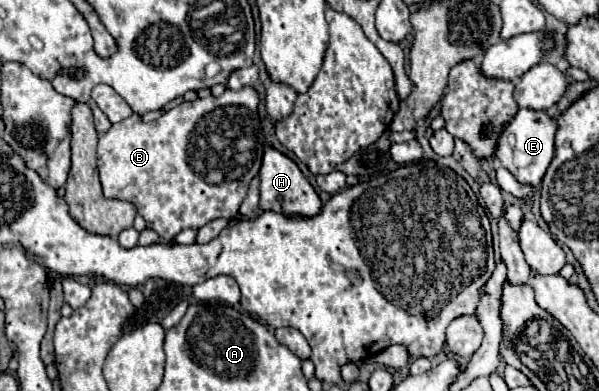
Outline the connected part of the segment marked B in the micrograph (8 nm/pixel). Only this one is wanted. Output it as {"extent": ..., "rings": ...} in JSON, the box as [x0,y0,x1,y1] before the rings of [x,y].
{"extent":[98,88,264,242],"rings":[[[254,88],[226,90],[222,96],[208,96],[208,98],[196,98],[192,102],[182,102],[180,106],[174,106],[174,108],[166,110],[154,122],[142,122],[142,118],[138,114],[132,114],[122,122],[112,124],[112,128],[104,136],[100,136],[100,140],[98,140],[98,172],[100,172],[100,182],[102,182],[102,190],[104,190],[106,198],[132,202],[136,206],[138,214],[146,220],[146,228],[158,232],[162,240],[170,242],[184,228],[196,228],[198,230],[198,228],[202,228],[204,224],[208,224],[216,218],[232,220],[238,214],[238,208],[240,208],[242,200],[246,198],[248,184],[260,170],[262,146],[264,146],[264,134],[262,134],[262,126],[260,126],[260,118],[258,118],[258,94],[256,94],[256,90]]]}

